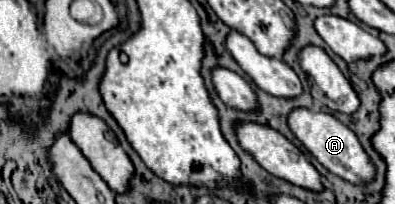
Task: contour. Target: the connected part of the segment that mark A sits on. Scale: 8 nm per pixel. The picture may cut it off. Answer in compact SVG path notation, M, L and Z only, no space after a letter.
M295 107L291 109L291 113L287 115L287 125L293 131L293 135L305 145L305 149L331 173L351 181L351 183L367 183L369 179L373 179L373 165L369 161L369 157L365 155L365 151L361 149L355 133L343 125L341 121L337 121L331 113L323 113L323 111L311 111L307 107Z

